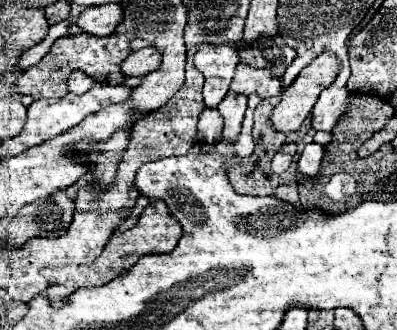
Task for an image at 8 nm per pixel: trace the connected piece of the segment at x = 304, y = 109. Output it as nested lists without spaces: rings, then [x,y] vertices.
[[[322,53],[304,67],[292,85],[282,89],[282,99],[272,109],[272,127],[282,133],[298,131],[302,121],[310,115],[320,91],[336,79],[338,65],[332,53]]]

